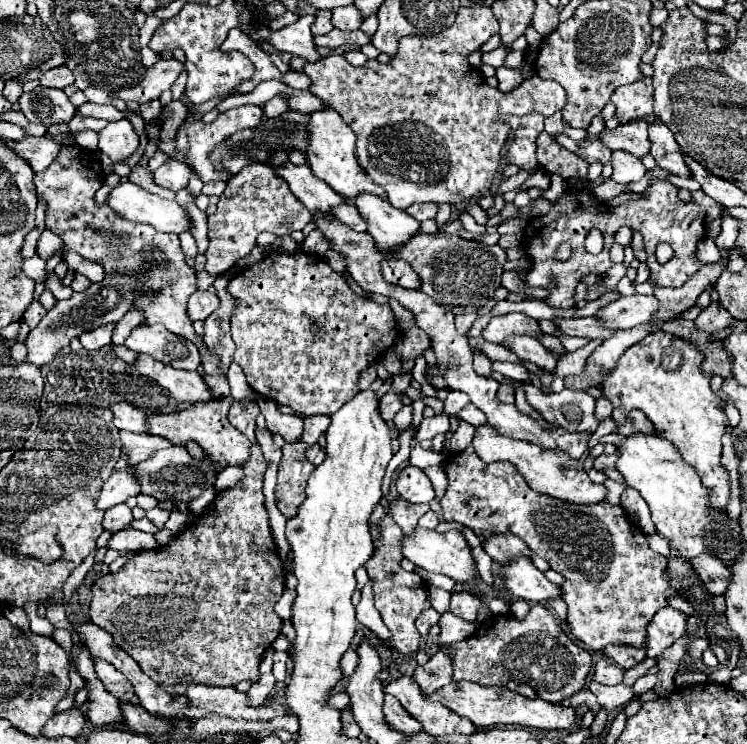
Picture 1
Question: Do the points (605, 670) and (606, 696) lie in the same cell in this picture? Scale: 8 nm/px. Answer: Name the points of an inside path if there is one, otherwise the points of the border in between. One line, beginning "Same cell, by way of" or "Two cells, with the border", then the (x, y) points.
Two cells, with the border (592, 682), (598, 682), (605, 686), (618, 686), (620, 683), (623, 683)

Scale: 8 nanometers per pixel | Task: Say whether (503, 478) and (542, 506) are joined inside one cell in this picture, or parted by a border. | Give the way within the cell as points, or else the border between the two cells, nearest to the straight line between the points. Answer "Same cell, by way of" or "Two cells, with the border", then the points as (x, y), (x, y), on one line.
Same cell, by way of (507, 492), (531, 507)

